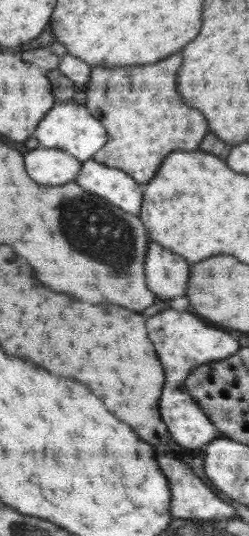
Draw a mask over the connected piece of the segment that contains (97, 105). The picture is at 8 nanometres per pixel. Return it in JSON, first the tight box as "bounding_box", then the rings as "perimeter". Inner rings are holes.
{"bounding_box":[85,53,208,185],"perimeter":[[[182,53],[170,55],[153,64],[126,67],[94,66],[87,85],[85,106],[105,128],[109,140],[92,158],[98,163],[121,169],[140,185],[148,183],[158,171],[164,157],[176,149],[194,151],[206,131],[208,123],[198,109],[188,107],[176,91],[176,73],[182,67]],[[146,87],[156,99],[146,101]]]}

